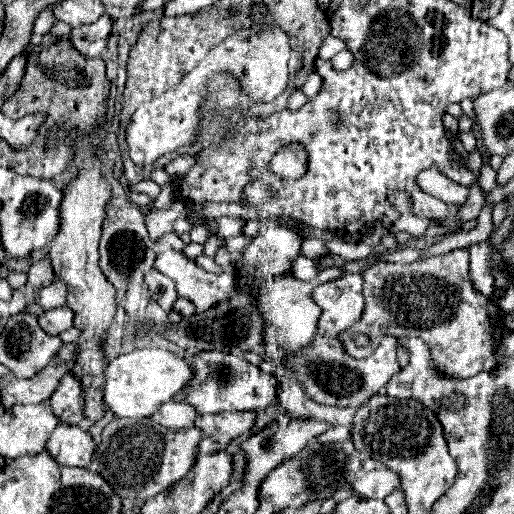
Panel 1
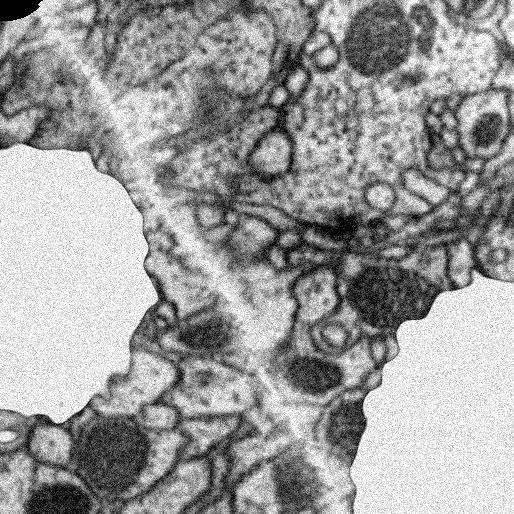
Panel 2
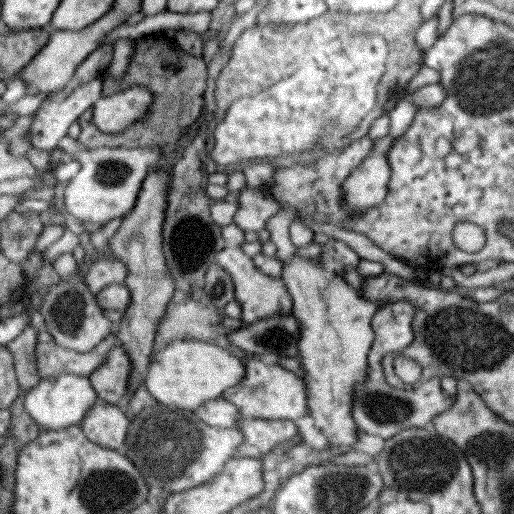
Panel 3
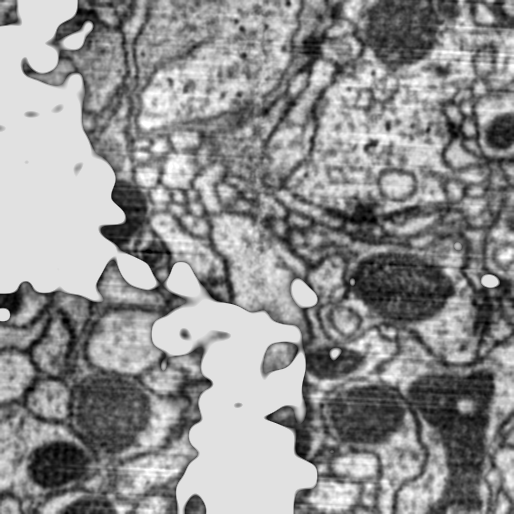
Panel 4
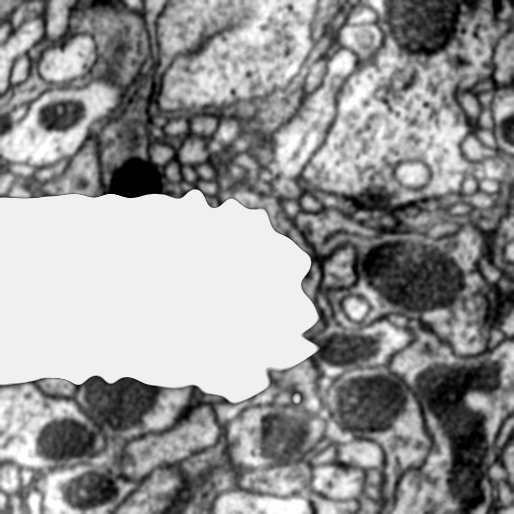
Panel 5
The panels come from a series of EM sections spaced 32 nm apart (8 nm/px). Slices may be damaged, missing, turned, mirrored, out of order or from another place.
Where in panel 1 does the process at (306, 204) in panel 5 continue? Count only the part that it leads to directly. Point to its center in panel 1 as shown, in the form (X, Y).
(314, 249)

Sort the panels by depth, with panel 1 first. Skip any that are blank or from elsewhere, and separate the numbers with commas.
1, 2, 3, 4, 5

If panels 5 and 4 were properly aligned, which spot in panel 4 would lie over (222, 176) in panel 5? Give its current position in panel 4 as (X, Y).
(207, 194)

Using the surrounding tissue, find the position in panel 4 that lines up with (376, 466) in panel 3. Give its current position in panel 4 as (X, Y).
(320, 420)

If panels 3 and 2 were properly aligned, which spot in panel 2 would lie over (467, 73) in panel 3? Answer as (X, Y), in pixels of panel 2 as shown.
(355, 32)

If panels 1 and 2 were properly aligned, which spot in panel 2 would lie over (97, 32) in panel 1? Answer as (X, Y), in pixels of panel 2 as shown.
(84, 17)

